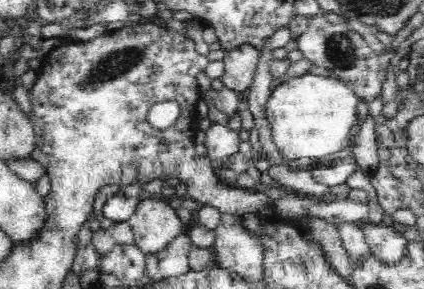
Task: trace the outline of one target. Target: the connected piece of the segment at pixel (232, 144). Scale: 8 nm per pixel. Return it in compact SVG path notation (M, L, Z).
M211 122L205 132L205 157L211 161L214 168L227 166L228 158L238 151L242 142L239 133L227 125Z

